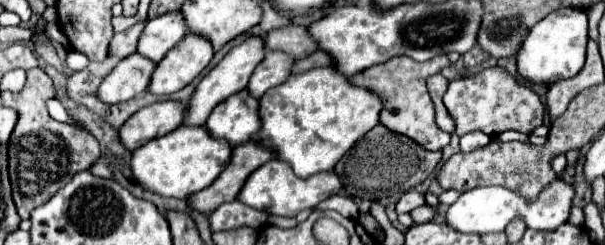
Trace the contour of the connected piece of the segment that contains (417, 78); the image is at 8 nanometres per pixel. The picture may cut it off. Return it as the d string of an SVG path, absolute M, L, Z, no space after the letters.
M446 55L434 57L426 63L418 63L410 57L392 57L386 63L372 65L370 69L364 69L364 71L352 75L350 81L382 95L382 99L384 99L384 111L380 115L382 125L418 141L424 149L440 151L450 143L450 135L446 131L442 131L434 121L434 105L426 91L426 79L434 73L440 73L440 69L446 65L450 65Z

